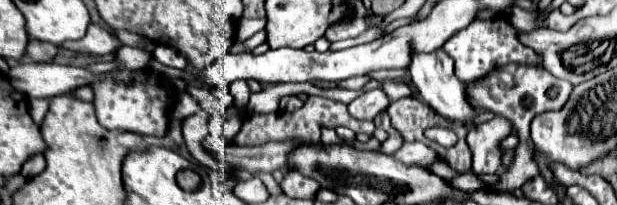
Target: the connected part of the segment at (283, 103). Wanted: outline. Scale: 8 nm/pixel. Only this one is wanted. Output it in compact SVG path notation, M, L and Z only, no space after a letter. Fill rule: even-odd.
M295 95L285 96L280 101L280 109L286 112L293 112L303 105L304 102Z

